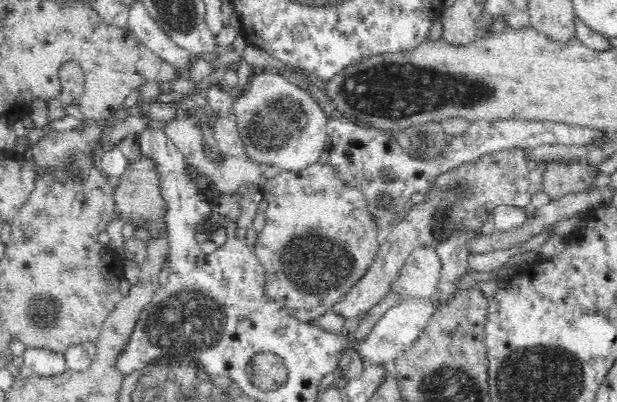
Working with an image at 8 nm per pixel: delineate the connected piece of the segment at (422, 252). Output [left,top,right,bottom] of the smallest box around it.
[391,244,443,299]

